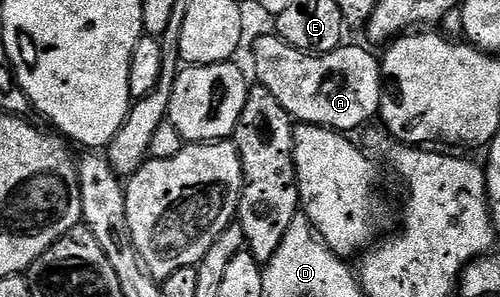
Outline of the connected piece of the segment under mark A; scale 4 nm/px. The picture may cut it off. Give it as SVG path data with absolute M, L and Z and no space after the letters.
M279 34L260 36L252 44L252 64L256 67L259 87L270 90L274 98L286 109L293 121L302 124L317 124L331 128L341 134L352 134L355 128L363 126L367 120L375 121L380 111L382 77L380 60L372 57L364 48L341 46L332 52L313 54L290 46Z

